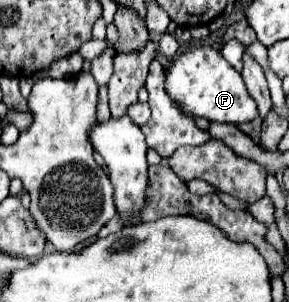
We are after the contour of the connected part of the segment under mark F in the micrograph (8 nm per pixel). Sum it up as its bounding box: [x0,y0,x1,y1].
[165,44,257,124]

